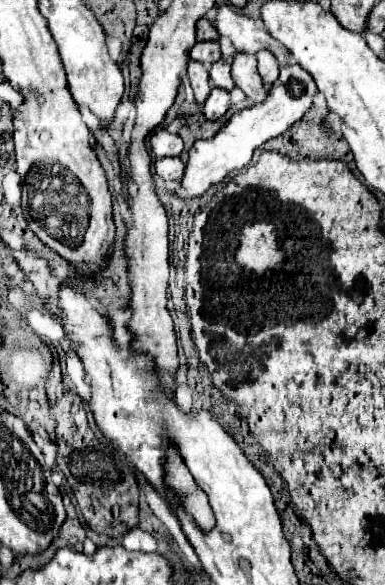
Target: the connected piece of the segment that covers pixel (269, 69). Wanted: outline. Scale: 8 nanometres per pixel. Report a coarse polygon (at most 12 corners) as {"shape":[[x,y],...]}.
{"shape":[[259,51],[259,75],[265,87],[279,77],[277,59],[269,51]]}

